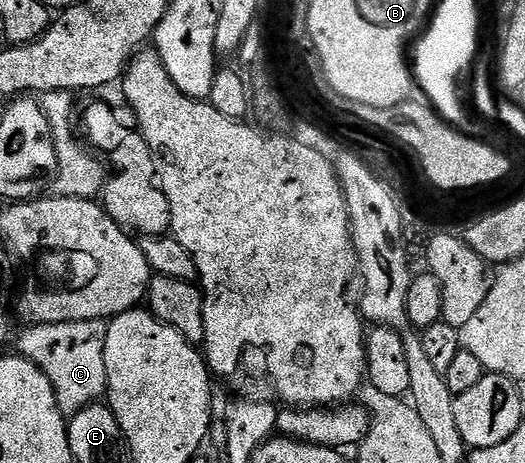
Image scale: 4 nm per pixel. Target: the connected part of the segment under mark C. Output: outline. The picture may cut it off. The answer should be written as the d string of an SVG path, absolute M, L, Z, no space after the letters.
M73 321L51 325L30 325L18 341L17 352L27 357L52 383L56 403L63 415L79 413L84 407L101 402L106 396L104 343L106 325L100 321Z

